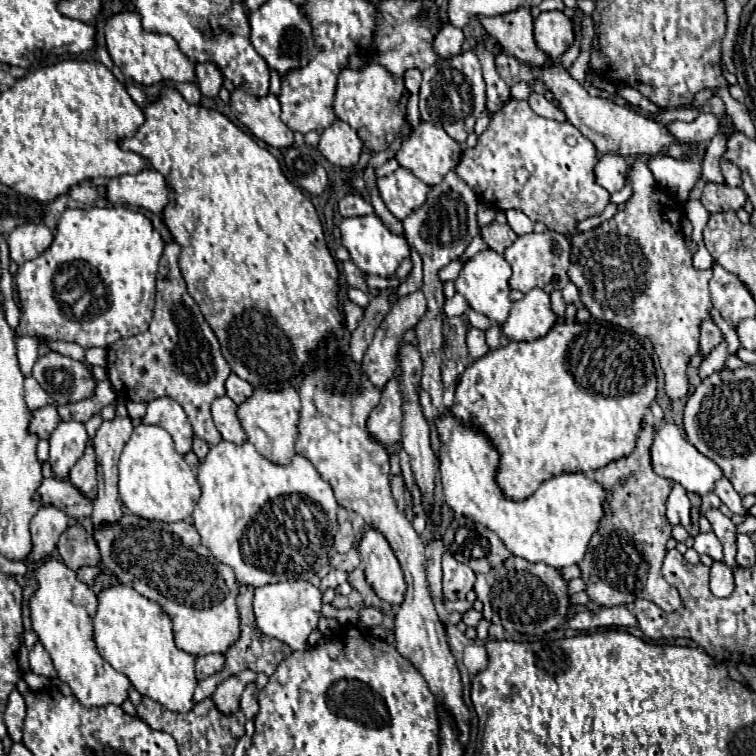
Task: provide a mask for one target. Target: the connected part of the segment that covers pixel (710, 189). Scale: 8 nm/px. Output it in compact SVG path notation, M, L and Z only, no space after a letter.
M706 183L704 185L704 197L702 205L714 213L714 211L738 211L744 207L746 193L740 187L728 187L728 185L714 185Z

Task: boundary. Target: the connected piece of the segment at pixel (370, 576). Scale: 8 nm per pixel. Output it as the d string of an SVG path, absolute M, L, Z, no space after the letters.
M366 525L366 531L358 543L358 551L364 565L366 581L372 585L374 593L386 603L400 605L404 599L406 583L400 563L384 535Z

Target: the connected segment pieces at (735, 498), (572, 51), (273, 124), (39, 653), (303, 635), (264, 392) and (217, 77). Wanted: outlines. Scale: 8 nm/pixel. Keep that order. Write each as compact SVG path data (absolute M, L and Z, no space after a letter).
M722 477L722 479L716 481L714 493L720 497L720 501L722 501L732 513L746 515L746 509L742 509L742 499L740 499L740 495L734 491L732 483L730 483L726 477Z
M580 35L576 37L576 43L562 55L562 59L560 59L560 63L566 67L566 69L570 69L572 67L572 63L574 63L574 59L578 57L578 53L580 53Z
M236 87L230 95L230 103L238 113L238 121L266 145L284 149L294 143L294 133L282 123L278 97L272 93L266 97L252 97L246 95L242 87Z
M36 643L32 649L30 649L30 669L38 675L44 675L48 679L56 679L56 669L52 665L52 659L50 655L46 653L46 649Z
M302 579L270 583L254 591L254 615L256 615L258 629L268 637L286 643L288 647L292 647L292 651L308 649L308 635L318 625L320 607L322 607L320 589Z
M254 387L254 393L238 405L238 417L248 441L258 449L260 455L278 465L290 463L294 457L294 441L298 437L296 423L300 417L300 397L294 387L284 387L278 391Z
M214 63L196 65L196 85L204 97L216 97L222 87L222 73Z

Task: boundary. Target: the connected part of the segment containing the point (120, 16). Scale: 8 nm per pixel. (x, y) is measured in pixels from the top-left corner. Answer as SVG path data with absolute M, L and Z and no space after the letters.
M120 11L108 17L104 25L104 39L108 53L122 69L122 73L136 83L142 85L152 85L158 81L192 81L194 79L194 65L180 53L176 41L170 35L162 33L150 33L144 31L140 25L140 15L136 11Z

